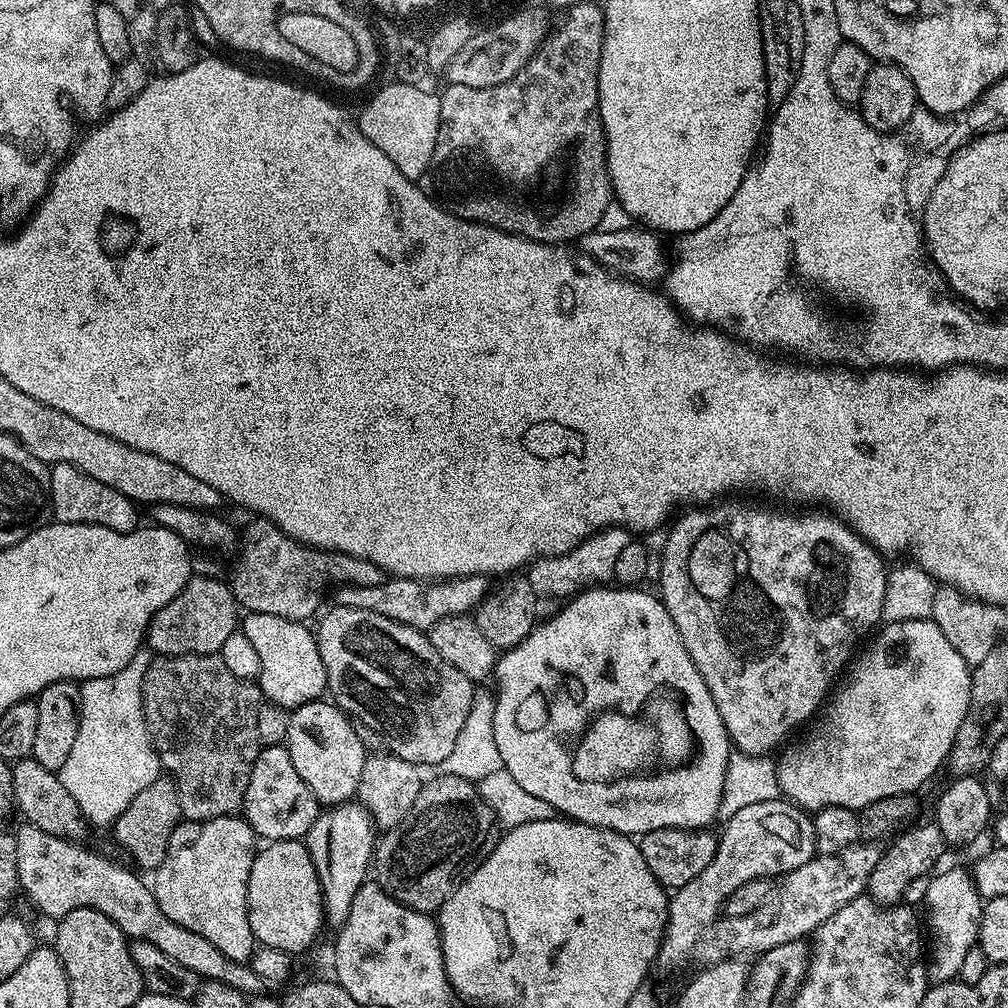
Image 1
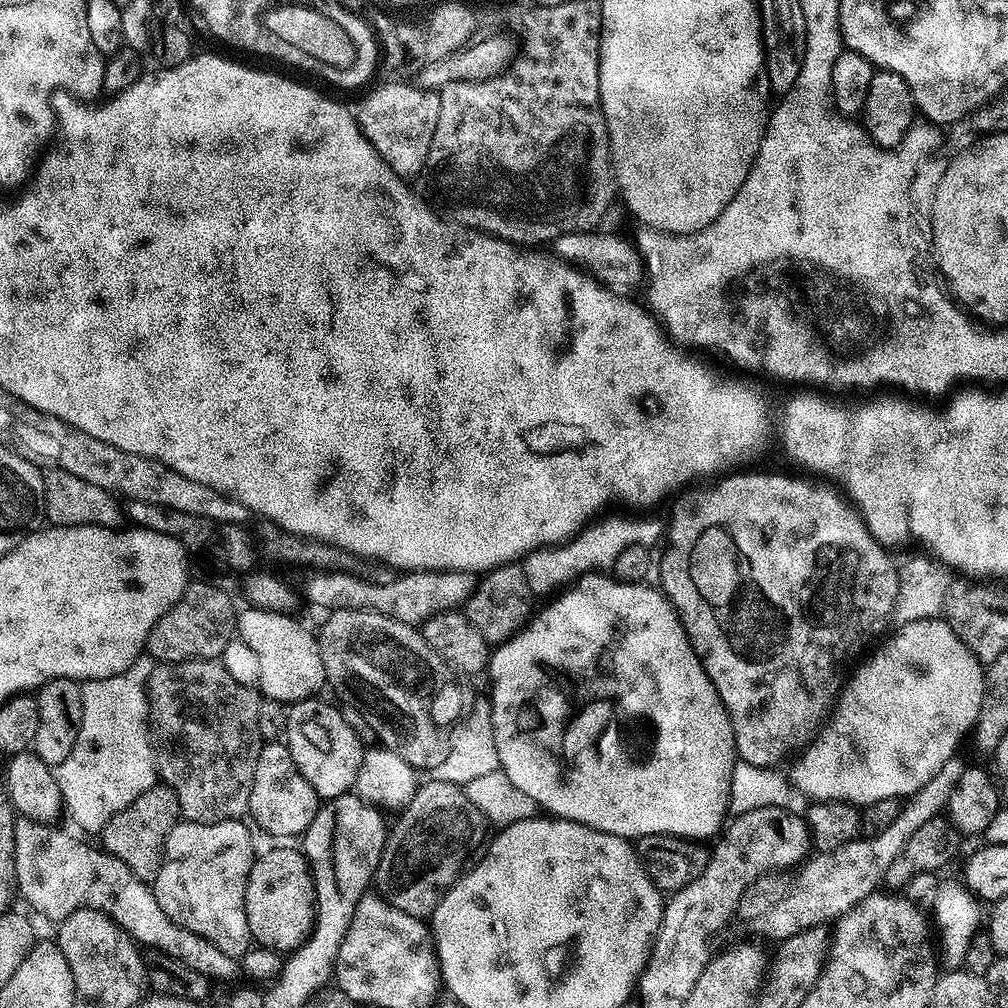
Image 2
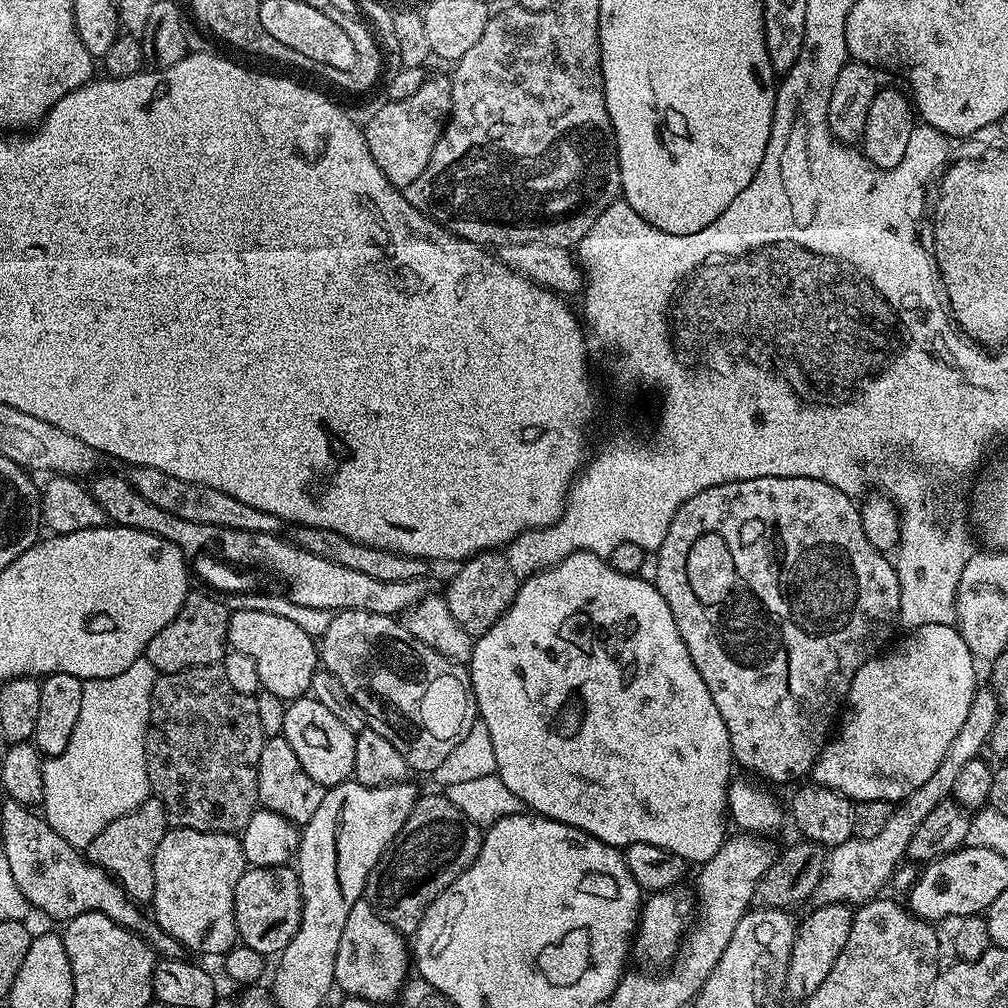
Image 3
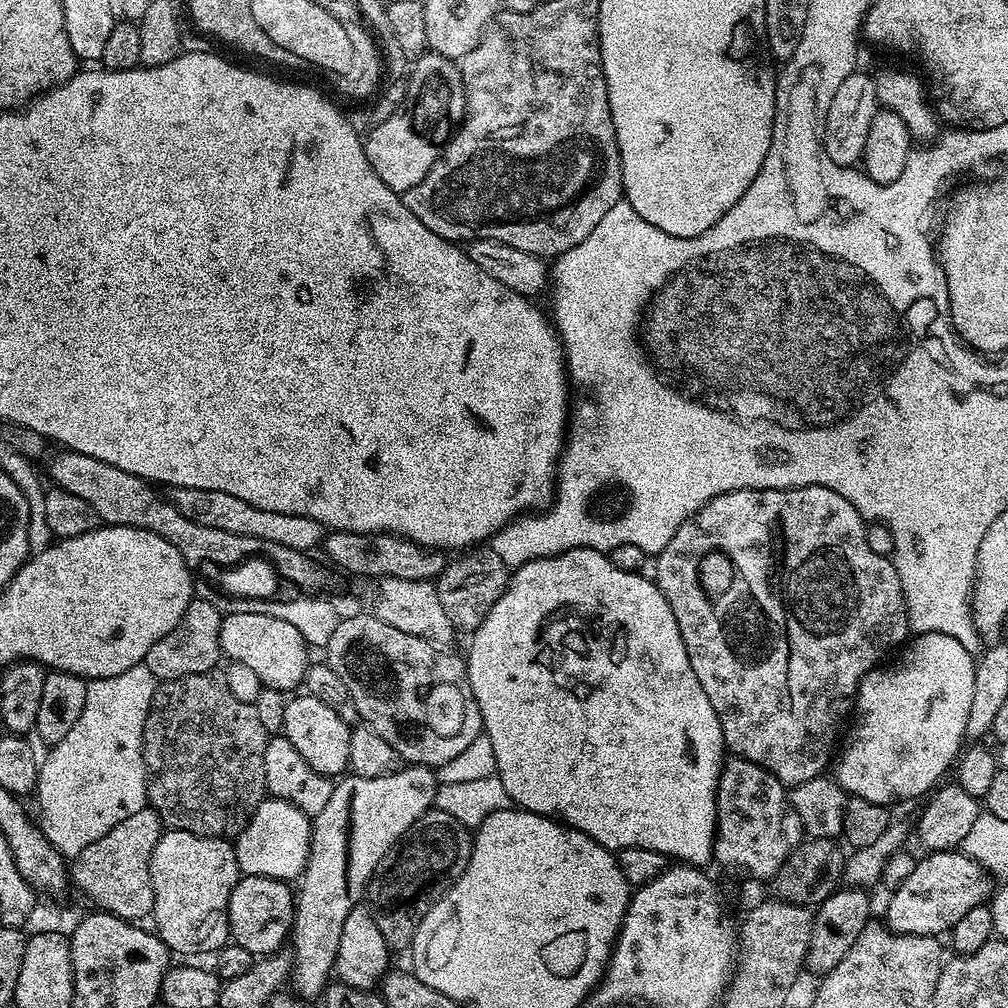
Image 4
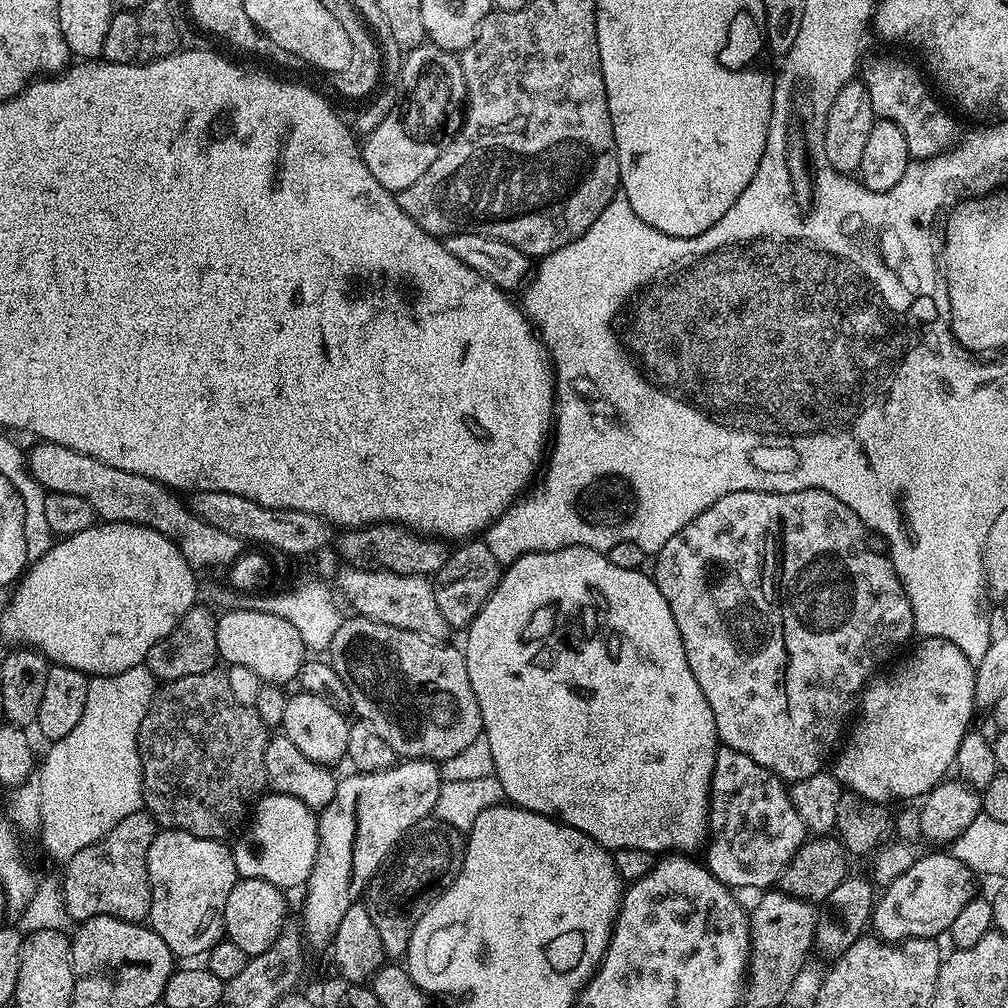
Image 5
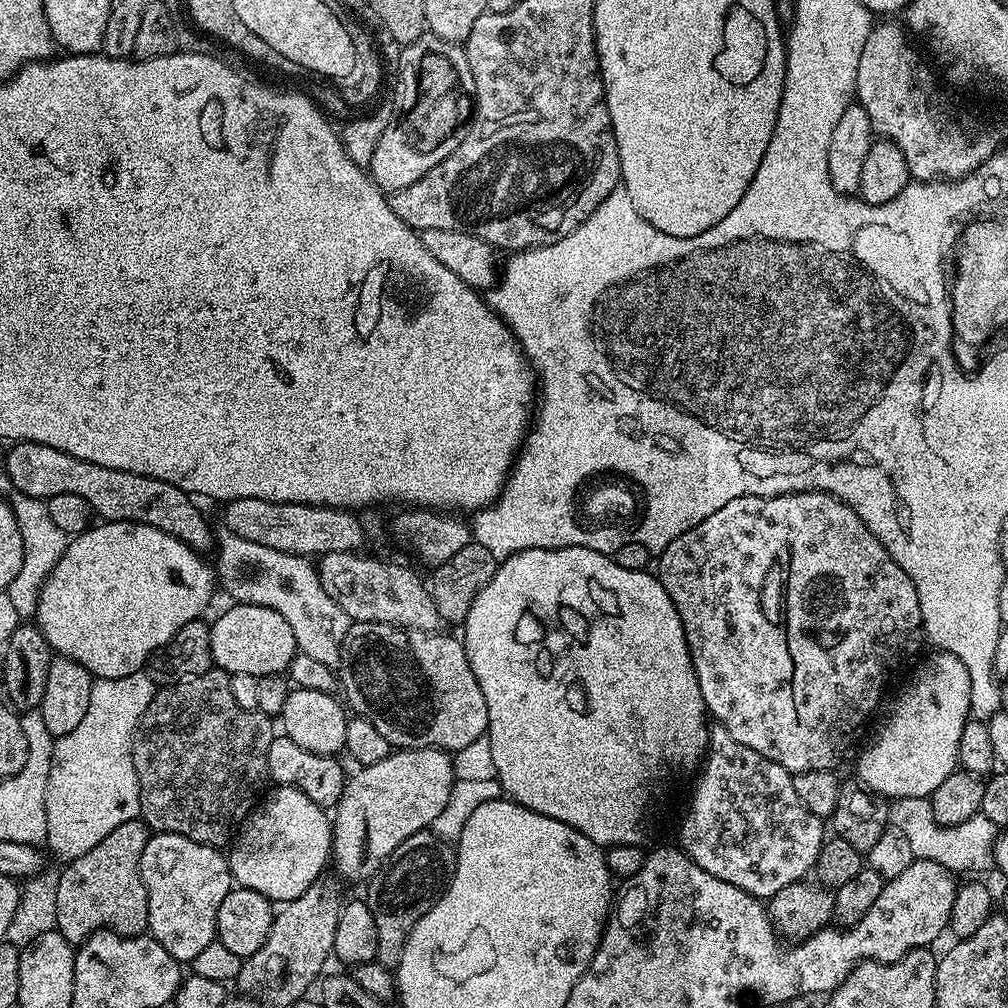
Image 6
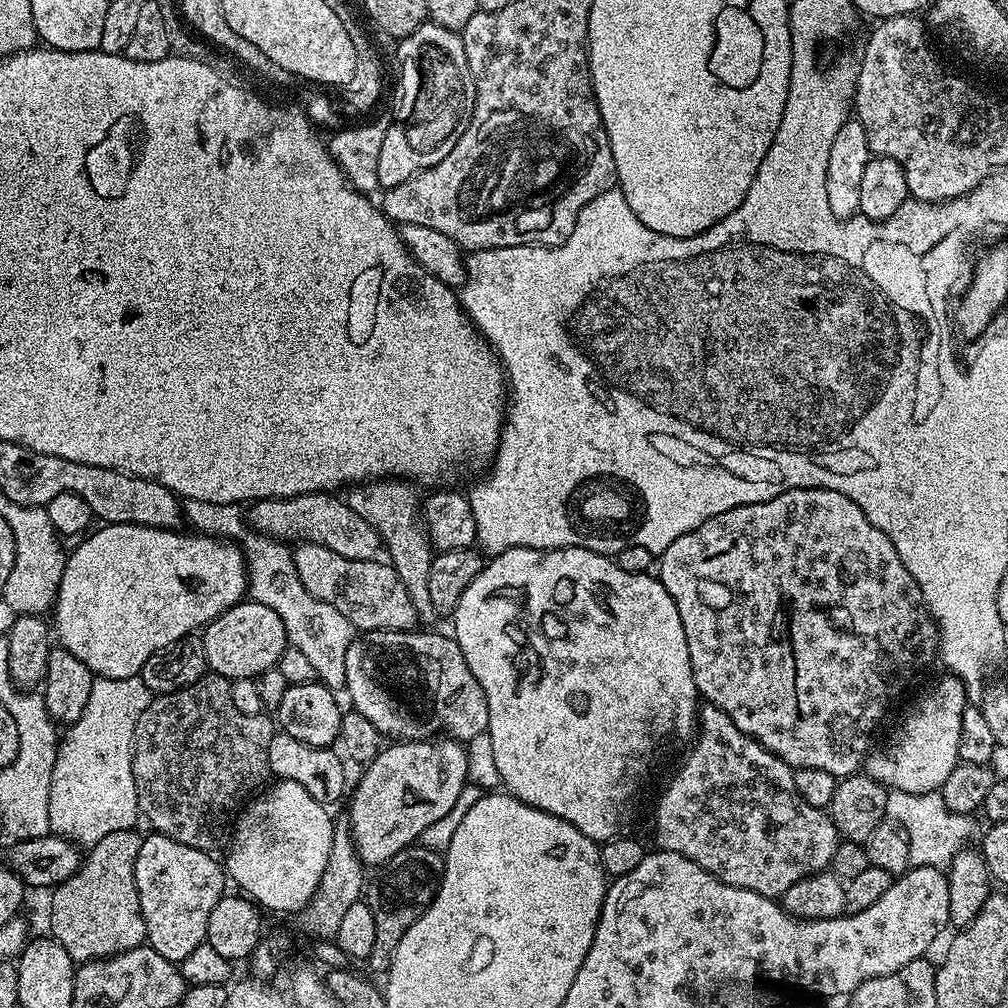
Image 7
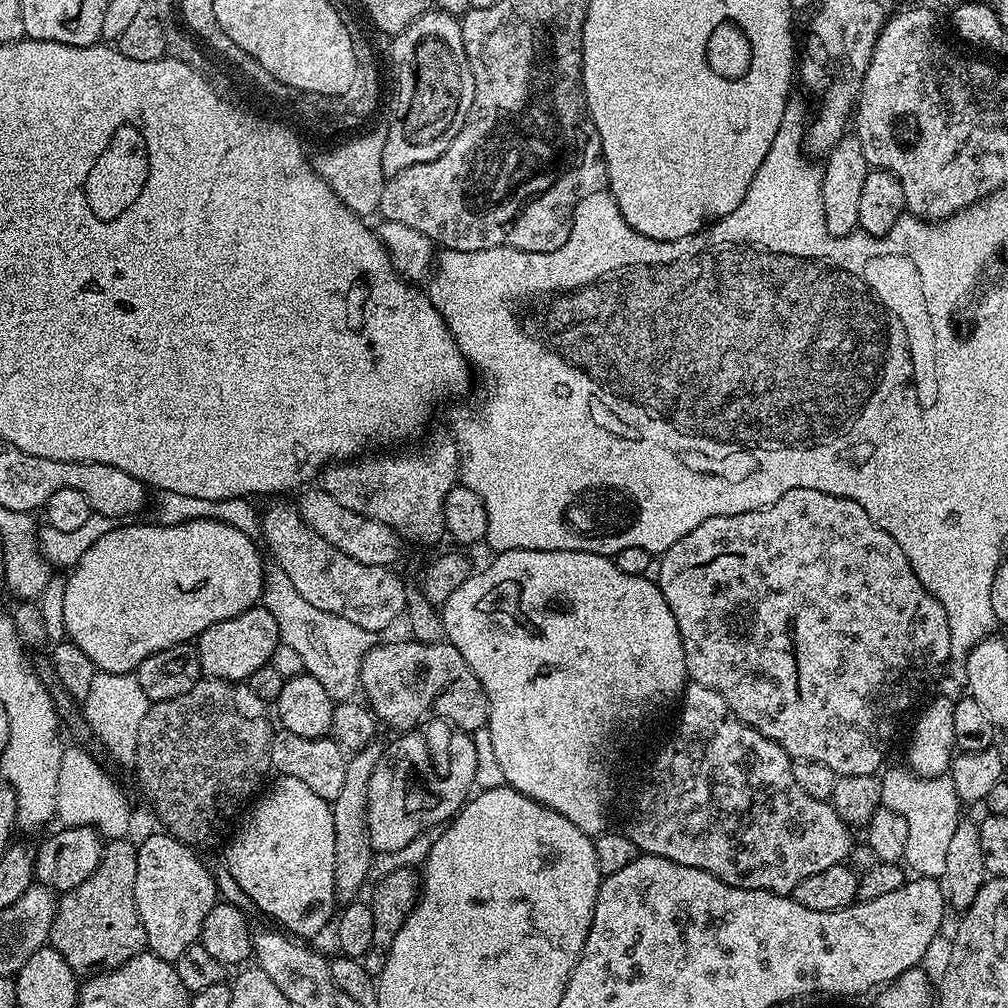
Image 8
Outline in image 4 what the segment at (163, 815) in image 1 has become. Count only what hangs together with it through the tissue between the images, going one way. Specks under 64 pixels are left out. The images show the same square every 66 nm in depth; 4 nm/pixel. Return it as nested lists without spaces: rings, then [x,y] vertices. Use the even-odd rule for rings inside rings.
[[[146,806],[138,810],[138,814],[130,814],[130,818],[118,822],[110,834],[102,834],[98,842],[90,842],[82,854],[74,857],[70,864],[71,887],[76,887],[92,903],[93,909],[108,912],[123,920],[147,921],[154,906],[150,858],[161,835],[160,816],[152,807]]]

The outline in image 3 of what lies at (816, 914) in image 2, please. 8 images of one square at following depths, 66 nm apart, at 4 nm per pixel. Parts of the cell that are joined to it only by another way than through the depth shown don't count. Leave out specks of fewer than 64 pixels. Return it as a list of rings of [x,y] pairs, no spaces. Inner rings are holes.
[[[977,687],[974,698],[970,702],[970,714],[966,714],[966,722],[962,722],[962,730],[958,730],[958,734],[954,737],[954,742],[950,742],[950,750],[946,750],[946,758],[942,758],[942,763],[938,765],[938,770],[934,770],[934,774],[930,774],[929,780],[922,782],[922,786],[918,786],[918,790],[914,790],[908,795],[906,800],[899,801],[893,807],[890,814],[890,822],[886,822],[886,827],[875,838],[866,838],[865,840],[853,838],[842,842],[842,846],[831,849],[827,853],[820,885],[816,888],[814,895],[817,901],[826,904],[859,906],[873,898],[879,897],[883,893],[880,891],[883,890],[884,883],[887,880],[891,881],[893,879],[894,873],[901,867],[899,865],[900,859],[903,861],[907,857],[910,838],[914,838],[914,830],[918,830],[918,826],[926,818],[926,814],[930,814],[930,810],[934,810],[934,806],[938,806],[938,802],[951,797],[954,781],[957,780],[958,773],[962,771],[962,766],[966,766],[966,762],[977,759],[983,753],[980,751],[985,751],[990,734],[994,730],[994,722],[1000,717],[1001,711],[998,698],[991,687]]]

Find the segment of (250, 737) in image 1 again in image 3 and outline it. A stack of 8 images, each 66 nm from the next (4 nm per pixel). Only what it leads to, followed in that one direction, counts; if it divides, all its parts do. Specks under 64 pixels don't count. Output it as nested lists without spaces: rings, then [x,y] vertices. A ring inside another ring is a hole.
[[[223,667],[183,668],[180,672],[165,672],[157,675],[150,698],[150,710],[152,714],[148,725],[148,734],[144,741],[148,782],[155,799],[164,803],[164,808],[168,812],[169,825],[173,828],[189,828],[199,832],[243,833],[244,828],[250,822],[252,813],[257,811],[260,802],[258,798],[258,758],[262,754],[262,746],[266,739],[262,730],[262,722],[258,722],[256,696],[238,694],[238,690],[234,690],[234,686],[230,686],[230,681],[226,679]]]

